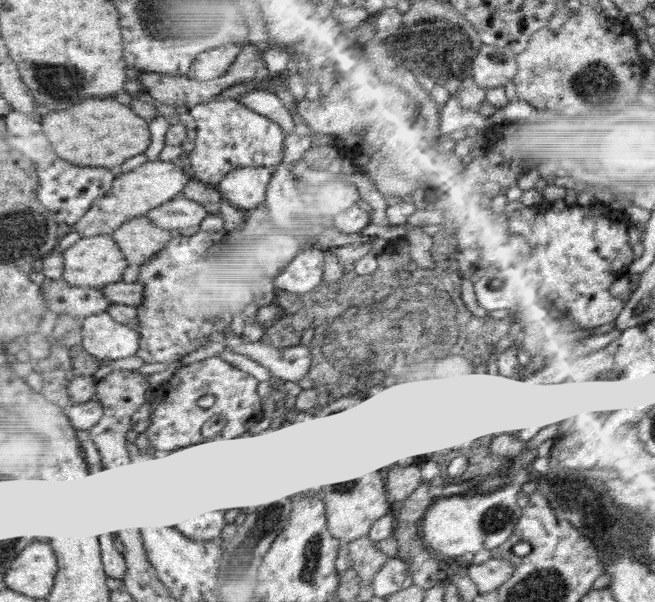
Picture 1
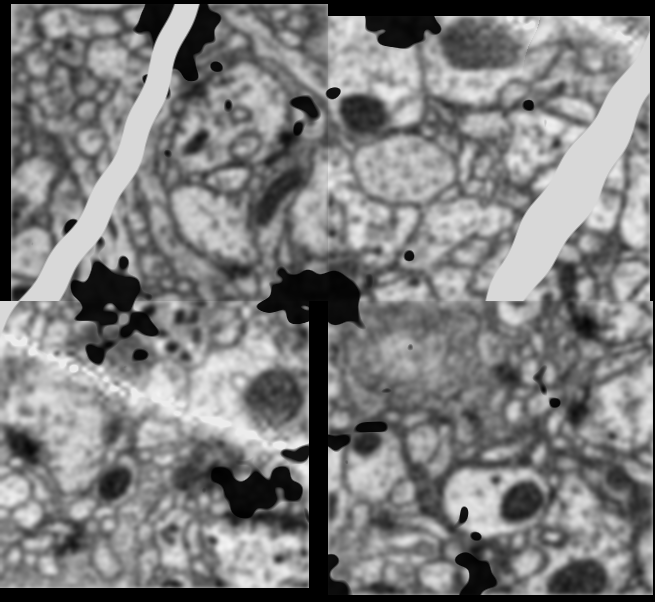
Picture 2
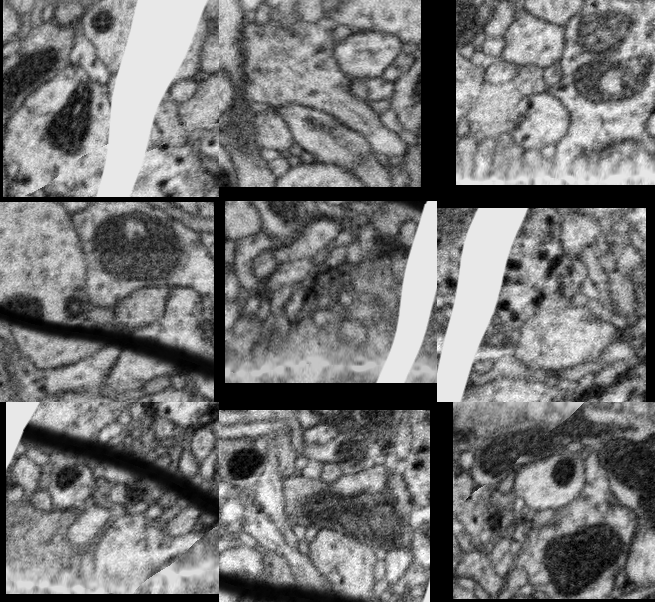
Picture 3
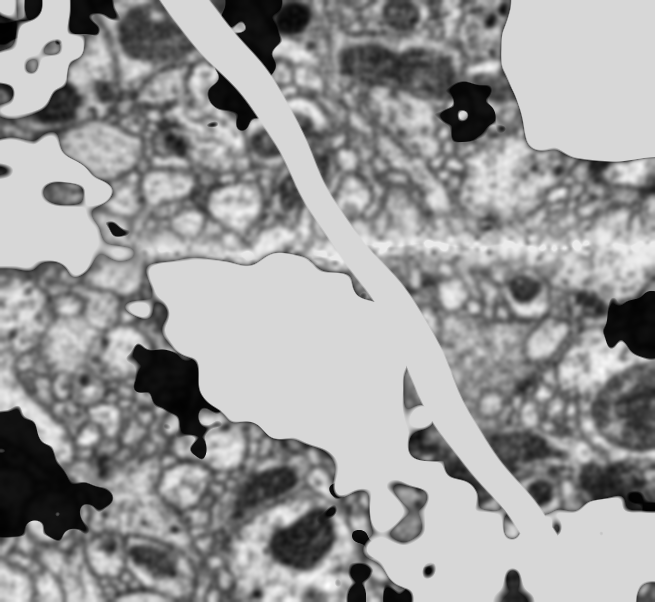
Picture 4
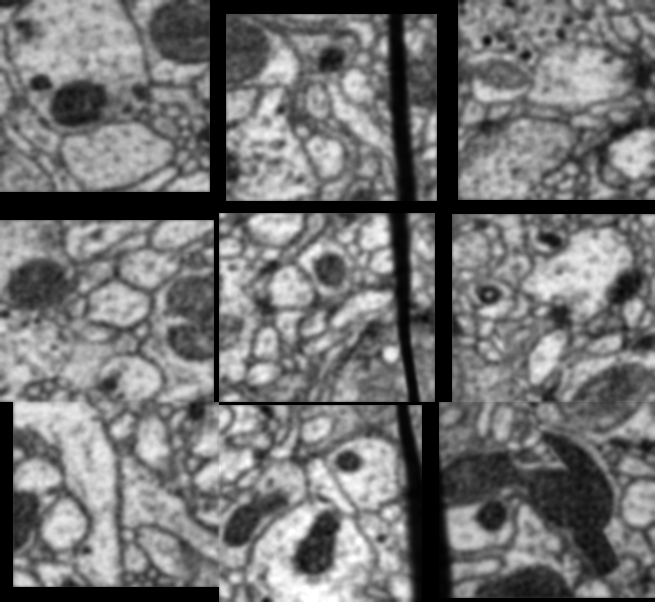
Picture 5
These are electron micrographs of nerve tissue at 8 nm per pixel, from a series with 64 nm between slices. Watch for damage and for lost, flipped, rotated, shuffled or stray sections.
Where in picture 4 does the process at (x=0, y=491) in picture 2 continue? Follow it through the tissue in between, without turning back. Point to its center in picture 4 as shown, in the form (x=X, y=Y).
(x=354, y=195)

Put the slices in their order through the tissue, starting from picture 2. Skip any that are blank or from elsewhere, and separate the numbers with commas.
2, 1, 5, 3, 4

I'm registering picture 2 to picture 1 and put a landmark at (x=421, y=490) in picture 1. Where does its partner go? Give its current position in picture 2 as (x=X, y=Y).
(x=444, y=455)

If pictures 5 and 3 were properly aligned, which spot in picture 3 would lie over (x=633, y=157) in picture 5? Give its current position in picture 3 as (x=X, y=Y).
(x=183, y=404)

